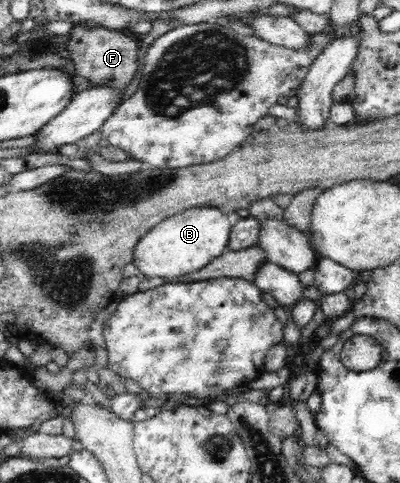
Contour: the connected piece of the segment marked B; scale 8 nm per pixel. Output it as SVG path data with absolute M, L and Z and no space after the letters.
M194 206L176 211L156 223L139 239L134 248L133 263L143 277L172 282L176 278L196 273L226 250L230 230L237 214L226 214L212 206Z

